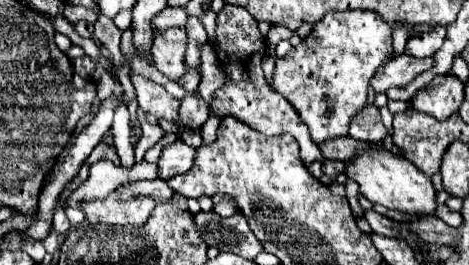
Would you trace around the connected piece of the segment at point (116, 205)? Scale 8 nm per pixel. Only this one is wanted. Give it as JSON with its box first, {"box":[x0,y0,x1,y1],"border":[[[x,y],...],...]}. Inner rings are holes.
{"box":[82,192,154,224],"border":[[[112,192],[104,200],[82,204],[82,212],[90,224],[144,224],[150,216],[154,202],[148,196],[136,196],[128,202],[118,202],[118,196]]]}

